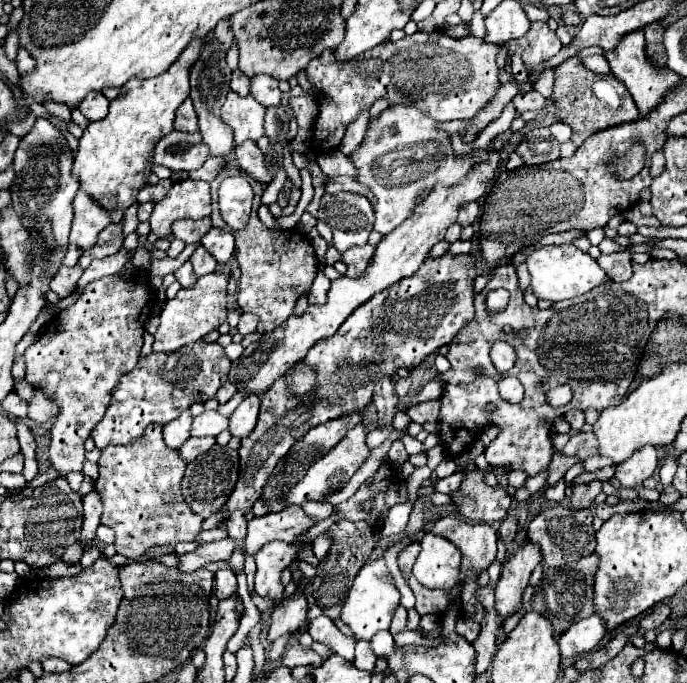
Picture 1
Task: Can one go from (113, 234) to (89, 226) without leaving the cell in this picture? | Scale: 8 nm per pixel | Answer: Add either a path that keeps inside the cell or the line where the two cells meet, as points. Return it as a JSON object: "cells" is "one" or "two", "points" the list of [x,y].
{"cells":"two","points":[[78,263],[79,258],[89,248],[95,246],[99,234],[109,224],[112,224]]}

